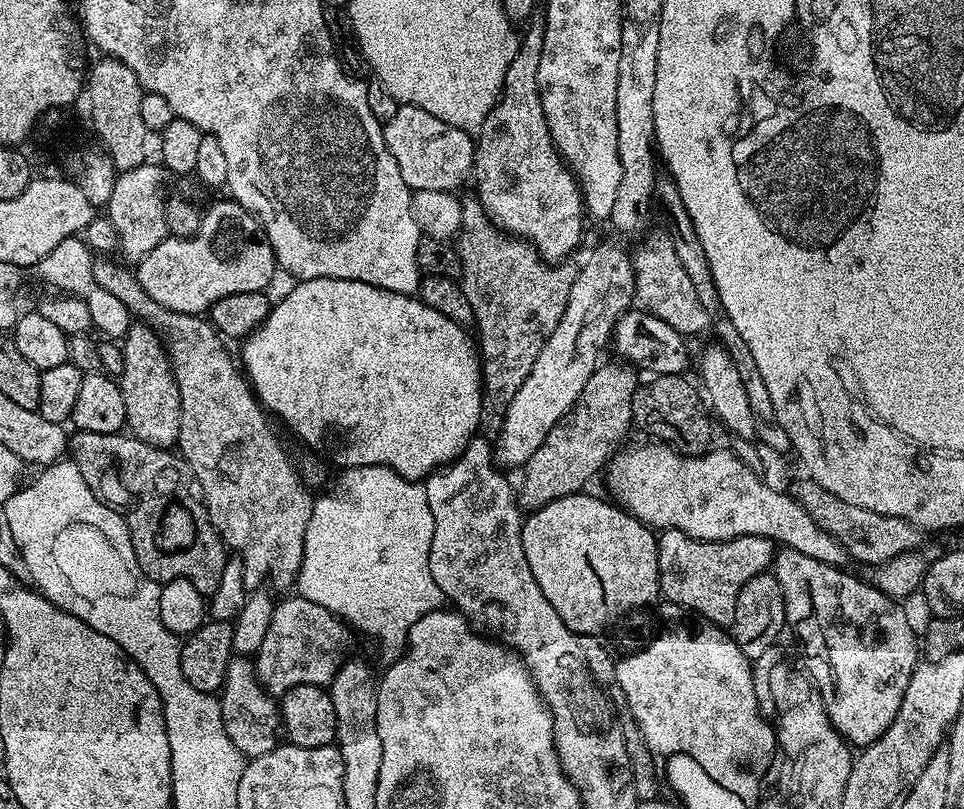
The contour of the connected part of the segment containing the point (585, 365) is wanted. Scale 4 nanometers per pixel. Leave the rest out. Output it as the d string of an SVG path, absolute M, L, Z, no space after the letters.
M600 244L589 254L588 261L579 265L558 326L554 326L550 338L546 338L546 346L542 346L542 354L534 358L526 382L518 386L502 414L500 441L494 444L501 465L527 464L534 450L546 442L546 434L571 410L578 394L582 394L582 386L590 382L590 374L594 374L602 360L600 351L604 344L606 348L621 316L633 307L635 294L632 258L629 249L622 245Z

